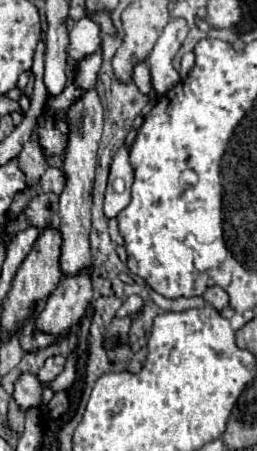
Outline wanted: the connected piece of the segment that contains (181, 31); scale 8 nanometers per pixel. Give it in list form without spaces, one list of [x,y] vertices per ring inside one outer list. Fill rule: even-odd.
[[[183,19],[169,21],[159,41],[155,43],[151,55],[147,57],[151,83],[155,91],[169,91],[179,81],[179,73],[173,69],[173,57],[177,55],[187,33],[189,33],[189,27]]]

